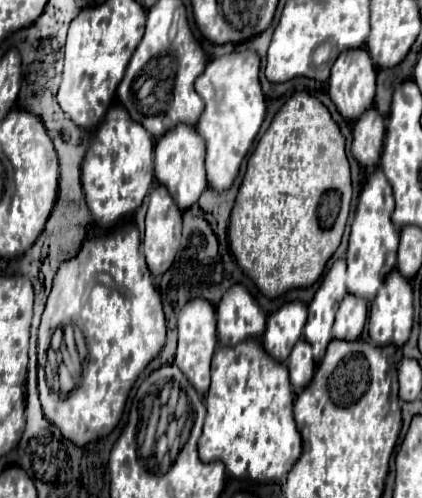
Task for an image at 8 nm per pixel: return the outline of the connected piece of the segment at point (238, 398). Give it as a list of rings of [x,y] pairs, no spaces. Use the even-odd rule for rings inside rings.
[[[255,339],[237,347],[219,347],[211,363],[211,387],[205,395],[207,417],[199,439],[203,463],[223,461],[233,477],[277,481],[301,455],[301,435],[293,421],[293,391],[283,363],[271,361]]]

